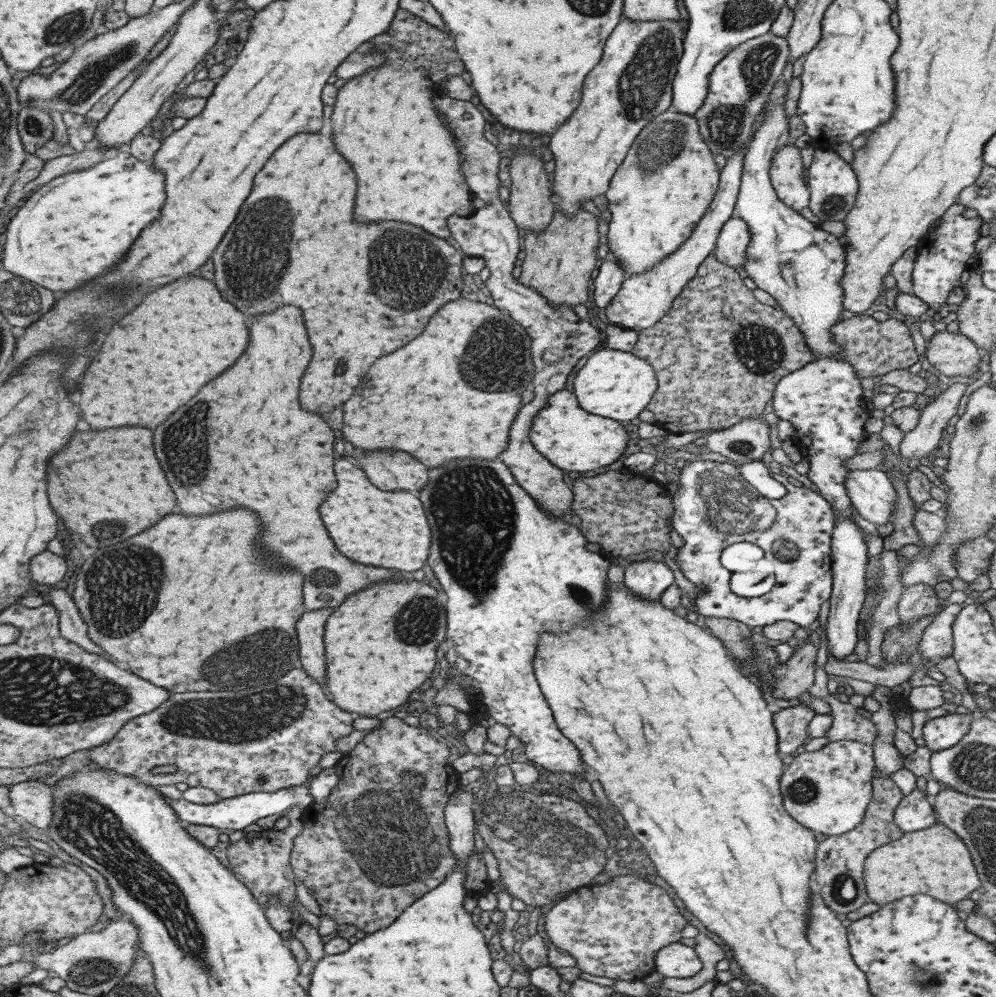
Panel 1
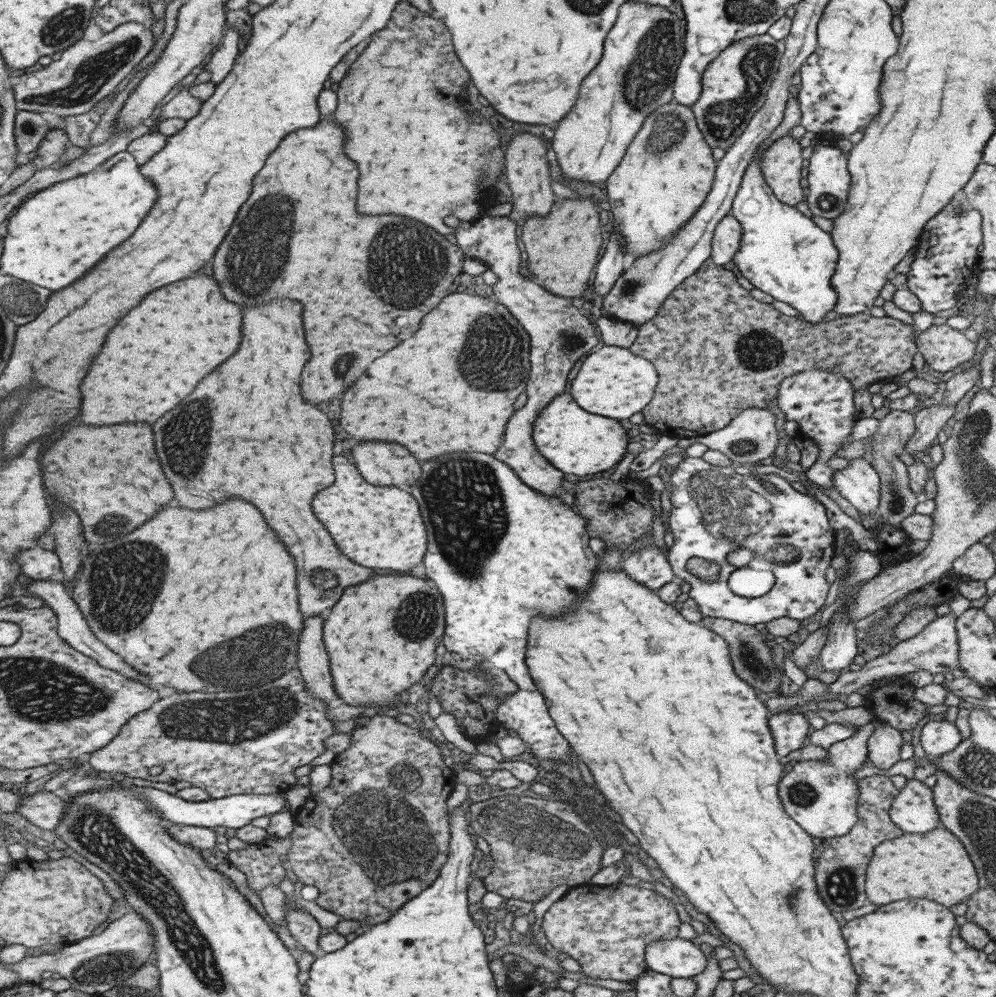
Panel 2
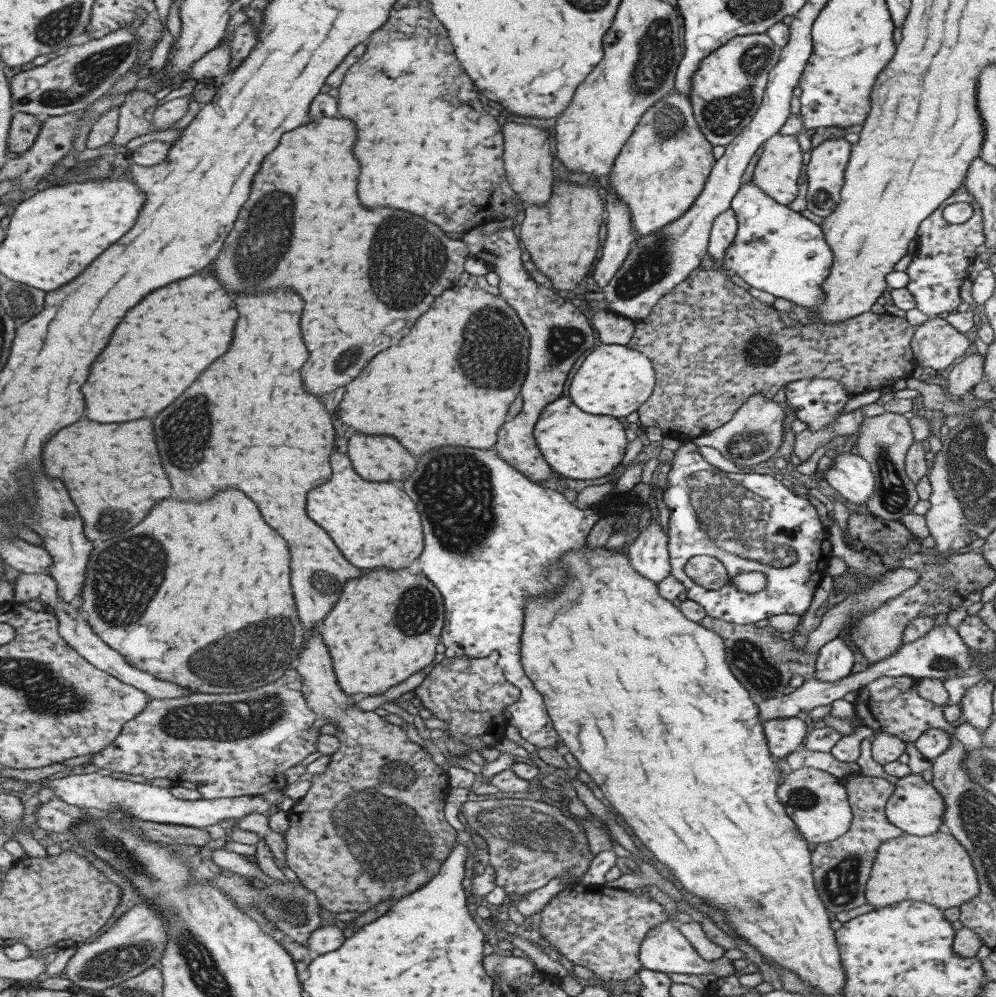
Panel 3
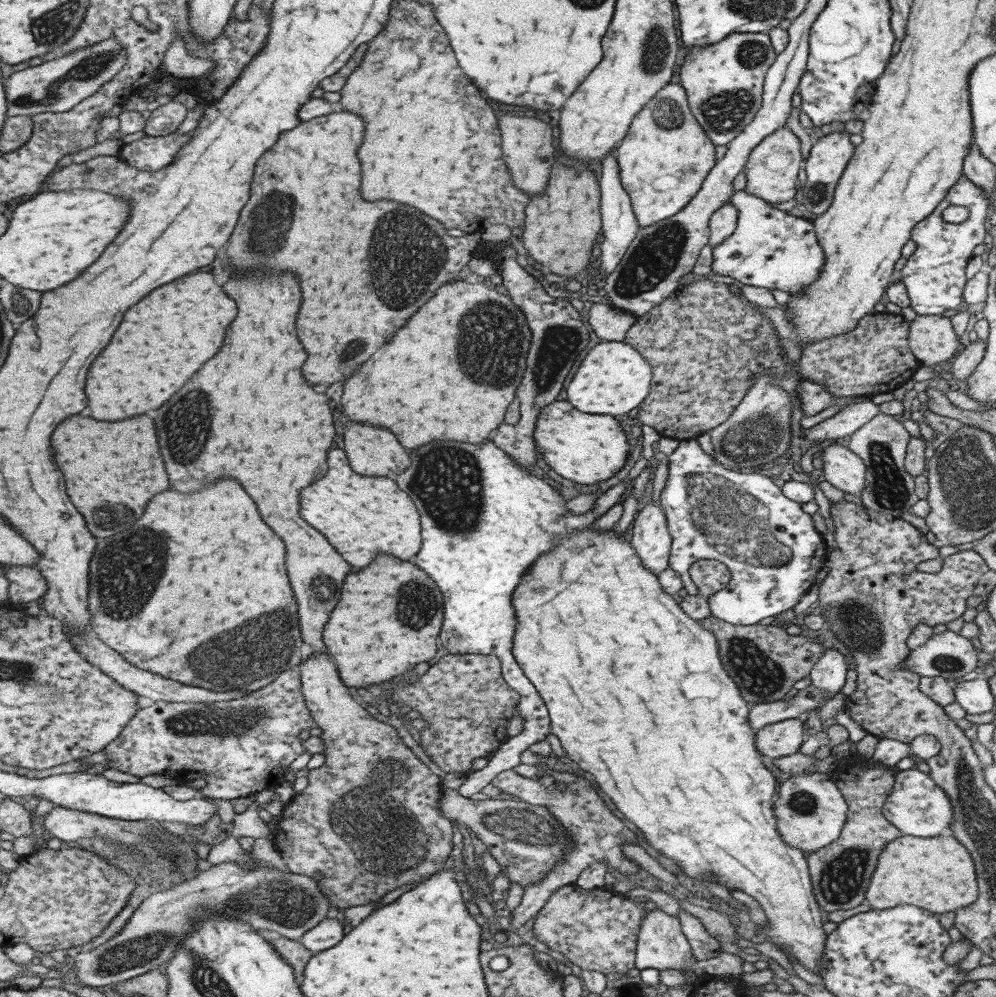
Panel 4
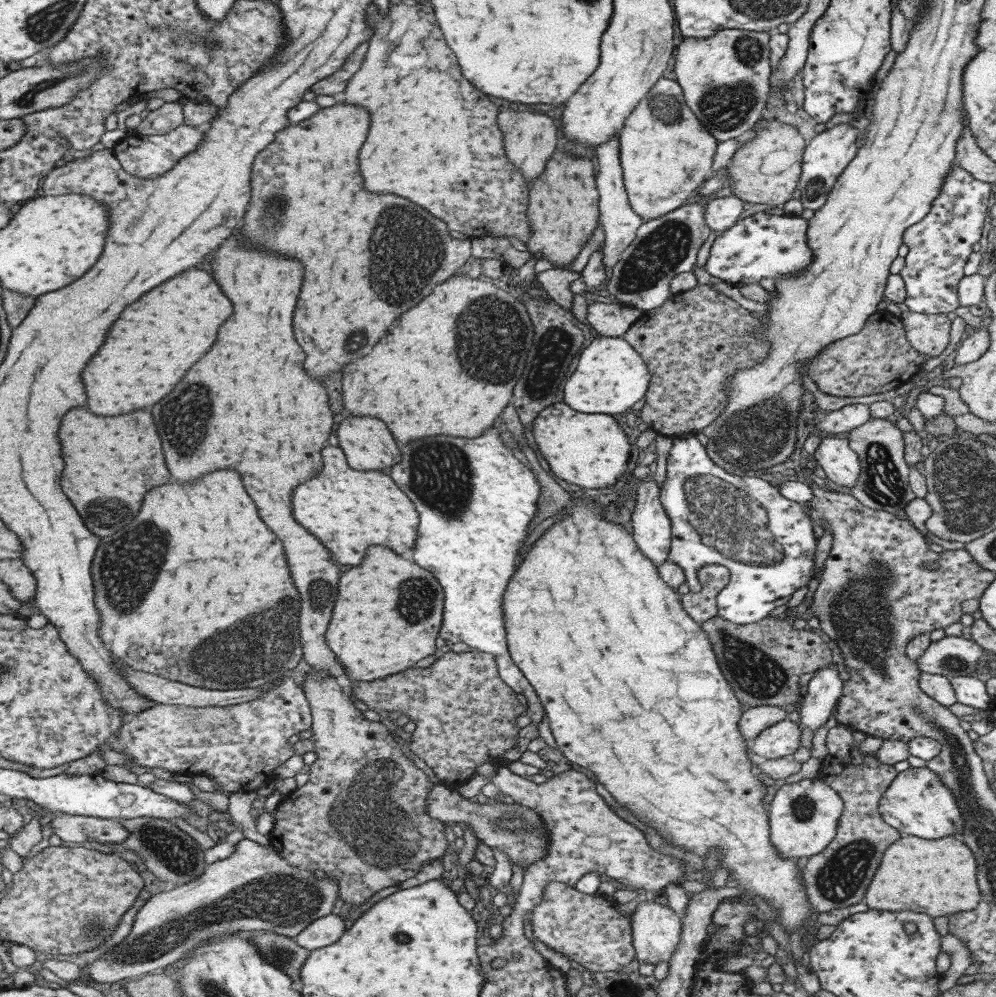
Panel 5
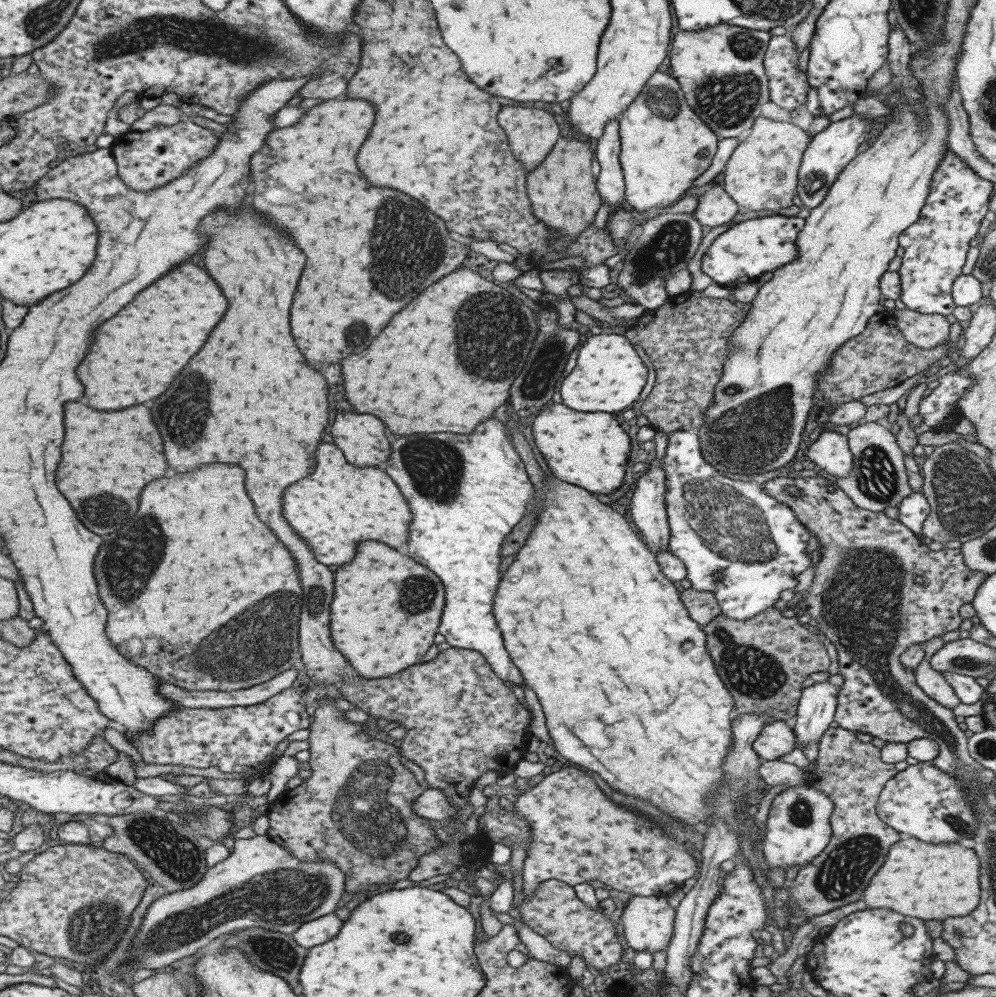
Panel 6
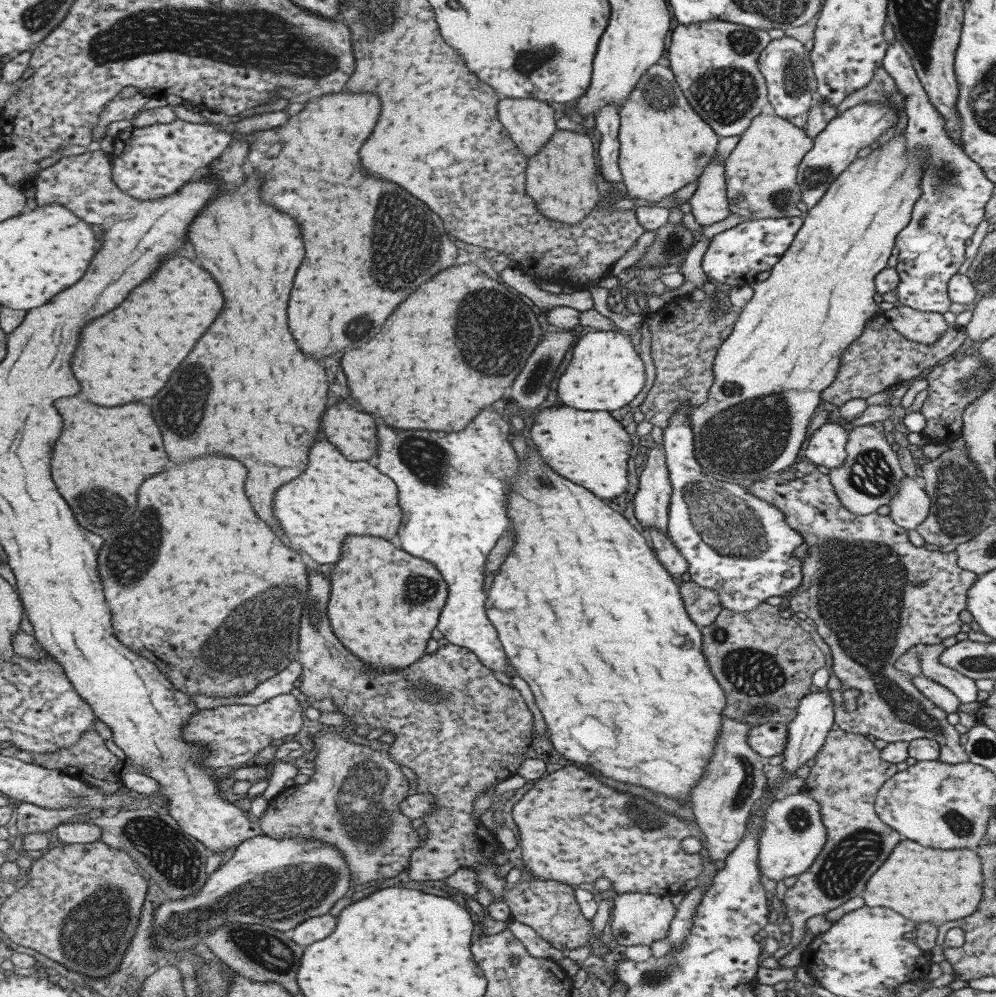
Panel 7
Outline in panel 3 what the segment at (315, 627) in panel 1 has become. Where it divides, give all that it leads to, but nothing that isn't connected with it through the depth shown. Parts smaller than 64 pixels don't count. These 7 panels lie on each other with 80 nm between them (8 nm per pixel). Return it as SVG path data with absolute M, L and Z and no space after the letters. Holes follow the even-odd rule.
M313 630L311 638L308 635L304 642L303 654L300 655L299 674L302 675L302 691L306 695L309 705L313 707L319 717L327 719L329 724L335 725L339 729L334 733L334 736L341 741L341 749L332 755L330 764L324 773L310 777L312 788L309 790L308 796L305 796L303 800L297 802L289 810L289 830L283 835L286 842L286 865L305 886L316 893L325 911L335 913L356 911L362 914L382 900L389 898L390 902L395 902L401 900L406 894L413 893L414 890L421 888L428 880L434 877L434 874L439 870L447 855L449 855L447 850L449 846L442 844L441 838L438 837L439 834L458 833L458 831L455 832L455 829L453 830L443 817L443 805L449 791L445 769L439 769L435 766L429 754L417 744L407 740L404 730L397 728L394 724L385 722L380 711L361 711L357 707L352 696L341 688L337 674L333 670L333 660L331 660L329 648L325 646L325 642L323 642L323 638L321 638L321 634L317 630Z

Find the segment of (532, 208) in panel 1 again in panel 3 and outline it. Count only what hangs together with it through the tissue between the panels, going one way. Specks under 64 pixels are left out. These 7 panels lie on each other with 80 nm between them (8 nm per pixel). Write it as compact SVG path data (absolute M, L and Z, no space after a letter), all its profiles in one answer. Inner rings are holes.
M504 122L502 134L502 161L508 185L520 196L525 205L544 205L550 197L553 174L551 173L552 152L549 150L547 132L529 124Z

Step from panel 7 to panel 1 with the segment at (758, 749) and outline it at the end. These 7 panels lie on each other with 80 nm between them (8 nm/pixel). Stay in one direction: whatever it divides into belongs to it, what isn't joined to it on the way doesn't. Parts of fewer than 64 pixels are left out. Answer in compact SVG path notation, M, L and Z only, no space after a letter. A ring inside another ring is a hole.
M805 699L800 705L787 707L772 714L773 729L777 736L776 750L780 756L794 752L807 740L807 726L813 718L813 709Z

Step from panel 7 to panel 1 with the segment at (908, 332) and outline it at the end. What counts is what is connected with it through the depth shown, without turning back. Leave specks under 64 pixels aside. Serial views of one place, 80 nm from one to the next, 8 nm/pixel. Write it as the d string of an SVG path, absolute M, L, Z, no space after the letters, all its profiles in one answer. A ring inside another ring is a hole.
M944 329L933 333L926 345L927 362L946 377L969 377L978 370L978 348L965 335Z

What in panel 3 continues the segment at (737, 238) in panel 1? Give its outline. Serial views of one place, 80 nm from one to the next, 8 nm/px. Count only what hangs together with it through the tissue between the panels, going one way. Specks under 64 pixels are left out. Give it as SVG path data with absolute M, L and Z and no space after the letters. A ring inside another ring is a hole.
M730 208L715 216L711 223L707 253L715 266L721 264L721 258L723 258L725 250L731 246L731 242L736 235L736 228L736 218Z

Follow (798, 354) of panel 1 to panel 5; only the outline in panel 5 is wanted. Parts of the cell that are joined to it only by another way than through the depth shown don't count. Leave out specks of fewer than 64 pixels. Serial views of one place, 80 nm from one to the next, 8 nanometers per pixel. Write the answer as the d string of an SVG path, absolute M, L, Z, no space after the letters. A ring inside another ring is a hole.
M697 283L687 291L670 294L658 308L641 313L622 334L625 342L646 362L650 373L649 390L639 410L639 418L660 435L672 438L694 434L710 425L726 405L724 384L737 370L756 365L766 355L768 340L762 338L759 316L744 310L710 286ZM876 311L867 318L857 334L824 346L817 356L808 360L804 373L823 394L843 398L865 396L899 387L907 383L926 363L928 358L912 349L906 341L900 318Z

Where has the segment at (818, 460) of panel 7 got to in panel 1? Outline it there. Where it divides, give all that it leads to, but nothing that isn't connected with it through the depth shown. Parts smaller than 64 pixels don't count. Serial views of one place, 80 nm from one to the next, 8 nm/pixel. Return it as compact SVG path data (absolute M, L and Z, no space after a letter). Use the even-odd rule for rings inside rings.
M883 470L847 471L842 485L852 507L861 518L875 526L891 520L890 512L896 494Z

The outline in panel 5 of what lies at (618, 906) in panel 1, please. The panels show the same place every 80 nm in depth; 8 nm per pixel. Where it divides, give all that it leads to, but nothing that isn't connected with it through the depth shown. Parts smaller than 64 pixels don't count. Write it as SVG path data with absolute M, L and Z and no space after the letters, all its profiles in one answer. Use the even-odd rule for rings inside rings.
M548 882L540 901L530 910L532 936L590 973L621 970L634 958L630 915L621 915L615 902L599 894L581 894L572 886Z

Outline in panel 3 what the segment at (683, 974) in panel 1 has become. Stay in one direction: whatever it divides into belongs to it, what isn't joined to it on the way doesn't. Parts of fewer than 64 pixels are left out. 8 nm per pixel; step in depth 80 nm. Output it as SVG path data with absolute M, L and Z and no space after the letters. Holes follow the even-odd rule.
M669 920L659 923L655 928L647 931L638 948L638 961L641 969L654 970L665 974L714 974L723 976L737 975L738 972L725 955L711 962L703 960L690 945L690 942L679 932L677 924Z

